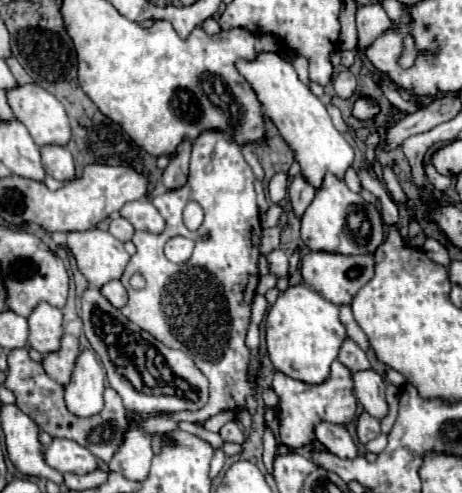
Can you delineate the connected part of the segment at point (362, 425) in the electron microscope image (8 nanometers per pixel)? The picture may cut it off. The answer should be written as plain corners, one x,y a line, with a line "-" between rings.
366,411
358,417
356,421
356,429
358,429
358,439
360,443
368,443
372,439
376,439
380,435
380,421
370,417

